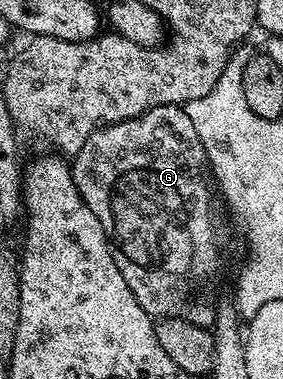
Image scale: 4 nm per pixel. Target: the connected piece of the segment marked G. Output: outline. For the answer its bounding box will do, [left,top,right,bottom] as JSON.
[71,105,219,328]

